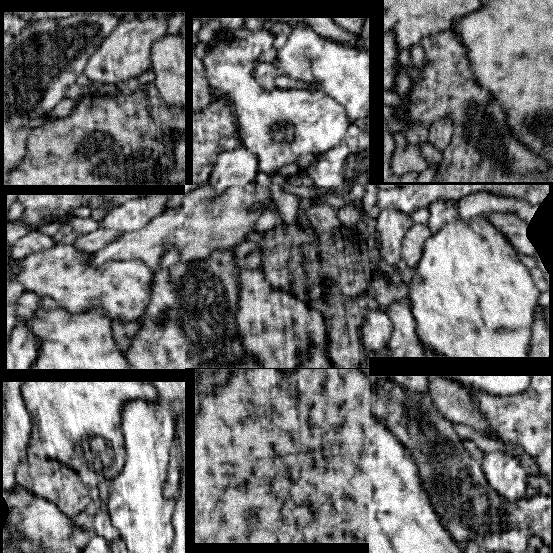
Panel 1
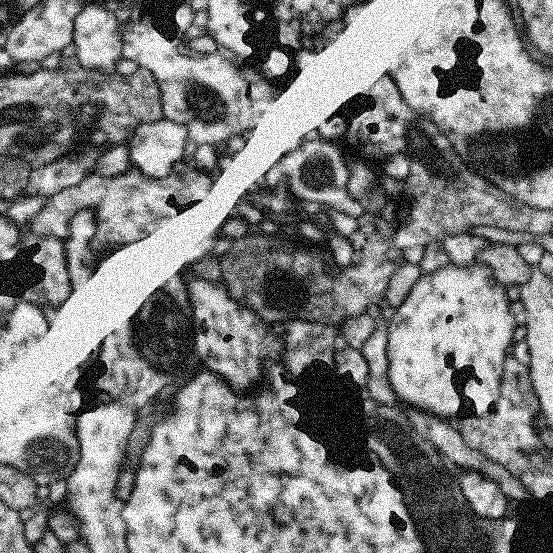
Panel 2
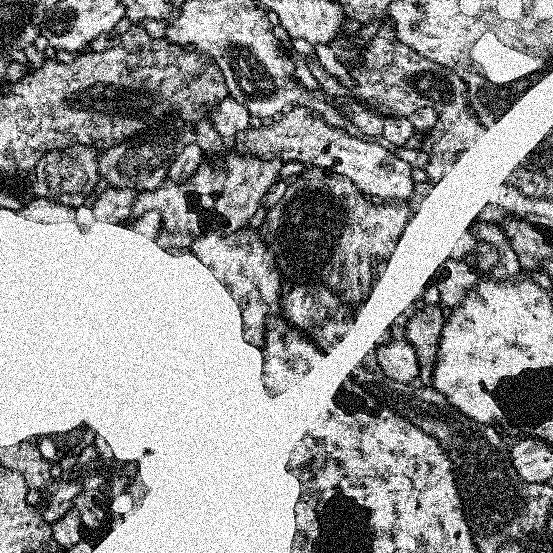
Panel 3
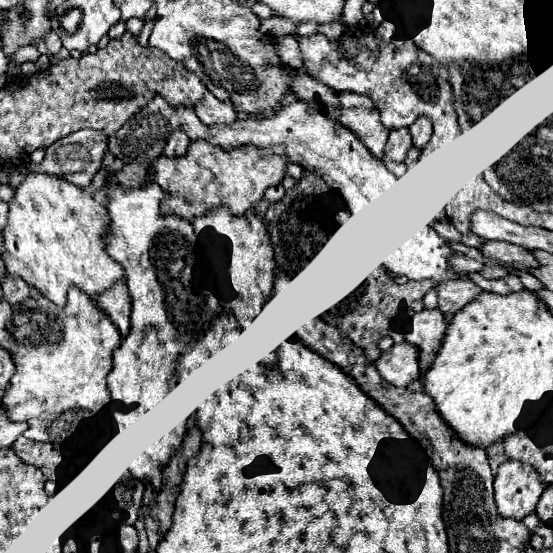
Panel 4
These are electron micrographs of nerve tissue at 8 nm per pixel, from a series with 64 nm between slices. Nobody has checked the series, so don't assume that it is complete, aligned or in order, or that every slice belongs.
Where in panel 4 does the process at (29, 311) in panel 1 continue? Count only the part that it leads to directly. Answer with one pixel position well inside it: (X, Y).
(13, 291)

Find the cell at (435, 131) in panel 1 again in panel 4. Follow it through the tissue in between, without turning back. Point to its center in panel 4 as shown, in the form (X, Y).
(421, 132)

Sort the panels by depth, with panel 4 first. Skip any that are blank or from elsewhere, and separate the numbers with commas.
4, 3, 2, 1

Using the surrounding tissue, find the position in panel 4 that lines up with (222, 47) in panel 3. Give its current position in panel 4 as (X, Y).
(195, 50)

